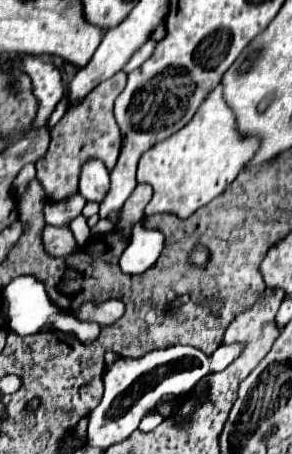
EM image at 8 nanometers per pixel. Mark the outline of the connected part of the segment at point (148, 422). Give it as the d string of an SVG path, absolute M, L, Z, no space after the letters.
M156 409L148 412L140 422L139 429L143 432L150 432L162 423L164 418L157 412Z

